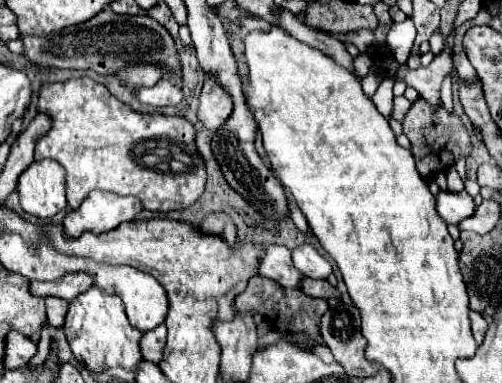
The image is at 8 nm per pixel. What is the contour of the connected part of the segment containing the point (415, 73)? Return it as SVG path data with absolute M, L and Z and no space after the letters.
M453 32L449 36L449 50L435 56L435 60L429 66L421 66L417 70L409 70L405 64L399 68L395 78L403 78L407 82L407 86L413 86L427 102L431 102L433 106L439 106L441 102L441 82L445 80L445 76L451 72L453 62L451 62L451 50L453 50Z

